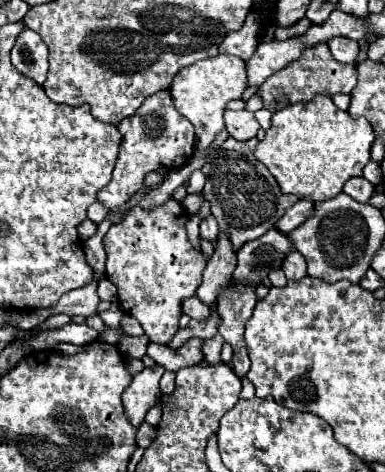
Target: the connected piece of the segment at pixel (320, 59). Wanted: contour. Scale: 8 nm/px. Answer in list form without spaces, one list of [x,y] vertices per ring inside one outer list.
[[[321,42],[321,44],[305,50],[299,60],[287,64],[283,70],[269,76],[259,86],[259,94],[263,98],[263,106],[269,108],[271,112],[277,112],[277,110],[281,110],[281,108],[285,108],[289,104],[313,100],[317,94],[325,94],[325,96],[333,96],[337,92],[349,94],[357,84],[357,75],[355,64],[337,62],[333,58],[333,54],[329,52],[329,46],[325,42]]]

